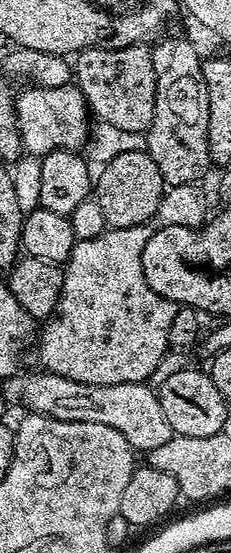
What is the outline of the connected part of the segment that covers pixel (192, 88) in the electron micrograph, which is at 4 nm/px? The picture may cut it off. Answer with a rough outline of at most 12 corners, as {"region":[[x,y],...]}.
{"region":[[179,36],[151,48],[145,150],[164,185],[202,181],[209,90]]}

